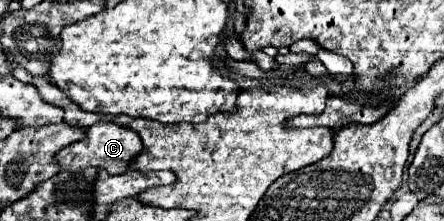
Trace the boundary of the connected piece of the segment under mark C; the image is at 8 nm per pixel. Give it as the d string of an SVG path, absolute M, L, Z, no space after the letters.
M95 123L93 127L87 129L85 139L71 143L67 147L63 147L63 151L59 151L59 155L55 159L59 159L61 169L67 171L77 171L77 169L85 169L85 167L99 167L99 169L107 169L109 173L117 175L117 173L125 173L133 159L143 151L143 143L141 137L131 131L129 127L121 127L117 123Z

